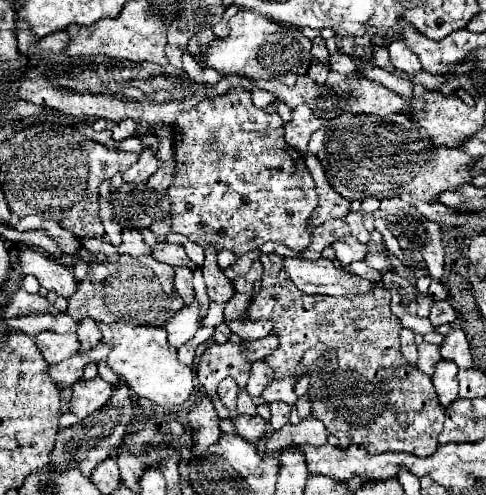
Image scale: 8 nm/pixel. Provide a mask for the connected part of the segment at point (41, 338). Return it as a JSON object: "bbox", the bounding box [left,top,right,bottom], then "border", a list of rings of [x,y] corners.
{"bbox":[35,332,79,364],"border":[[[41,332],[35,336],[35,344],[41,350],[43,358],[49,364],[57,364],[79,350],[77,334],[57,334],[57,332]]]}

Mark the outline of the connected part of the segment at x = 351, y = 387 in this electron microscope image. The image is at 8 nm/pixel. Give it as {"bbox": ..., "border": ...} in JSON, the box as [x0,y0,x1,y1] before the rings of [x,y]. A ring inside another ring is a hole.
{"bbox":[247,254,445,456],"border":[[[261,254],[259,260],[263,262],[263,286],[261,292],[251,300],[247,318],[273,322],[273,332],[279,336],[279,346],[263,360],[275,370],[275,378],[303,376],[303,374],[311,378],[307,392],[313,416],[321,420],[333,436],[339,438],[341,448],[347,448],[351,444],[361,444],[367,448],[369,454],[409,452],[415,456],[431,456],[439,446],[437,436],[443,430],[443,420],[445,420],[443,406],[435,396],[431,378],[419,372],[419,368],[413,368],[401,354],[401,344],[399,344],[401,322],[389,308],[389,298],[391,298],[389,290],[385,290],[383,284],[373,284],[373,290],[365,296],[331,298],[327,295],[305,294],[299,288],[295,288],[293,280],[283,272],[281,256]],[[319,342],[325,344],[327,350],[333,350],[333,358],[325,364],[325,368],[319,368],[321,364],[315,364],[315,368],[299,372],[297,364],[301,356],[305,354],[305,350],[313,348]]]}

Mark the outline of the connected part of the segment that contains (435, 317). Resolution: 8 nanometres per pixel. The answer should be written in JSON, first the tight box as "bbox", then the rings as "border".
{"bbox":[429,302,455,328],"border":[[[435,302],[435,306],[431,308],[431,316],[429,316],[433,328],[441,326],[441,324],[449,324],[455,320],[455,312],[451,308],[449,302]]]}

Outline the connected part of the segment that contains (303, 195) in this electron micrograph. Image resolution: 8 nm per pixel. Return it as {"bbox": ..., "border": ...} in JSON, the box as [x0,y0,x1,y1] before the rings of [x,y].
{"bbox":[167,88,317,256],"border":[[[231,88],[229,92],[215,96],[215,98],[205,98],[199,104],[195,104],[191,110],[187,112],[179,112],[175,122],[173,122],[173,148],[175,148],[175,176],[173,176],[173,184],[167,190],[169,202],[171,202],[171,210],[173,210],[173,232],[181,232],[187,238],[191,238],[195,244],[199,246],[213,246],[217,252],[221,250],[229,250],[235,256],[243,256],[245,252],[257,250],[259,246],[263,246],[265,242],[283,242],[287,248],[293,248],[295,252],[303,252],[309,242],[311,242],[311,234],[313,228],[311,224],[311,214],[317,206],[317,192],[315,192],[315,184],[313,178],[309,176],[309,170],[303,162],[303,156],[299,152],[295,152],[295,148],[291,148],[285,138],[283,138],[283,122],[279,118],[279,114],[267,114],[261,108],[255,108],[251,102],[251,92],[245,88]]]}

